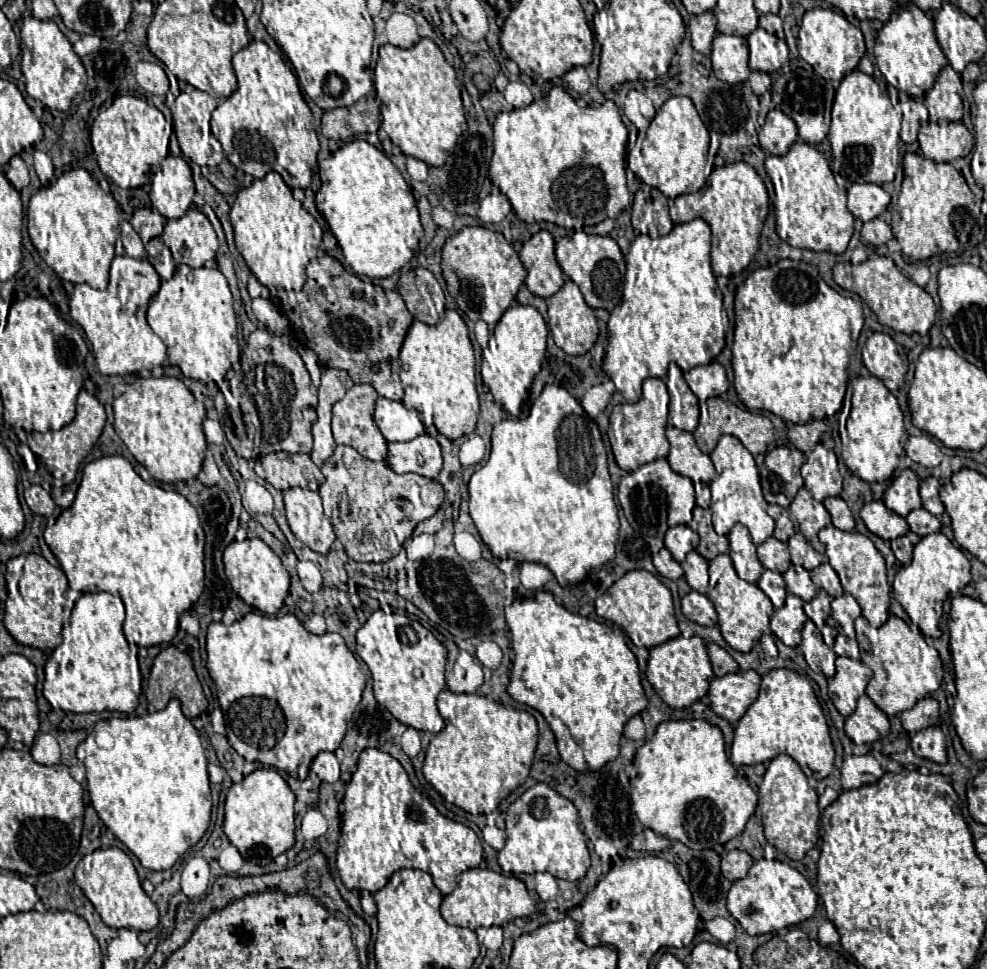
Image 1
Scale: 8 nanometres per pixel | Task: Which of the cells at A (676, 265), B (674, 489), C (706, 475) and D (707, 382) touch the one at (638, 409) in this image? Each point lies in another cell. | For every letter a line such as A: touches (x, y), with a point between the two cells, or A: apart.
A: touches (641, 387)
B: touches (646, 463)
C: touches (668, 441)
D: apart

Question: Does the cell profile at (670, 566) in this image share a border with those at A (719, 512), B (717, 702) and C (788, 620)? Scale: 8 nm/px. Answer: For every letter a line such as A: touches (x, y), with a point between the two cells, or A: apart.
A: apart
B: apart
C: apart

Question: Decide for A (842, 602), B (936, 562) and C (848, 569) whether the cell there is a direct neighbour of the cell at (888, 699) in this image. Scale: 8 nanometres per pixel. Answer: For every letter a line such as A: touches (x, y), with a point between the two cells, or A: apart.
A: touches (853, 623)
B: touches (921, 633)
C: touches (873, 626)

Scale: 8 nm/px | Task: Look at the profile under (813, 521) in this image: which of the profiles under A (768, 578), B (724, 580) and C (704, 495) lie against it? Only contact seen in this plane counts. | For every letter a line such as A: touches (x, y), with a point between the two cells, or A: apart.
A: apart
B: apart
C: apart

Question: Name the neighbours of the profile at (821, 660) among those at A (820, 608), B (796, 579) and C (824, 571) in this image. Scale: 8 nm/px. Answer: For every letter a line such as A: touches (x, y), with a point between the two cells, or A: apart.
A: touches (814, 623)
B: apart
C: apart

